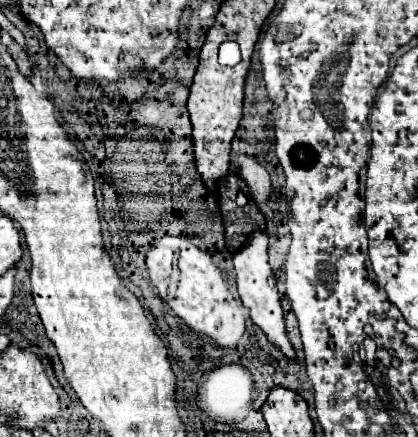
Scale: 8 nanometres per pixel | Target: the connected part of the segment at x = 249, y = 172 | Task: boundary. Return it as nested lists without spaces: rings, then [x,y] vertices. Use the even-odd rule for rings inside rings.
[[[232,156],[232,170],[238,176],[242,176],[242,180],[248,184],[250,194],[252,194],[256,204],[264,204],[264,202],[270,200],[270,192],[272,192],[270,174],[254,158],[250,158],[250,156]]]

